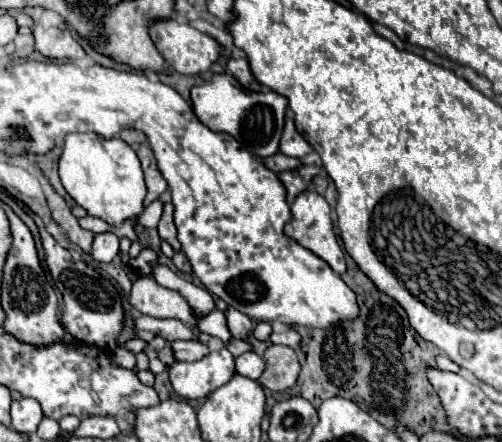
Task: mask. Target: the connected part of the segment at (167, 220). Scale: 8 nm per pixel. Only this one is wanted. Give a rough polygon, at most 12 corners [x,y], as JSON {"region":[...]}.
{"region":[[165,203],[157,229],[175,251],[181,249],[173,225],[173,205]]}

